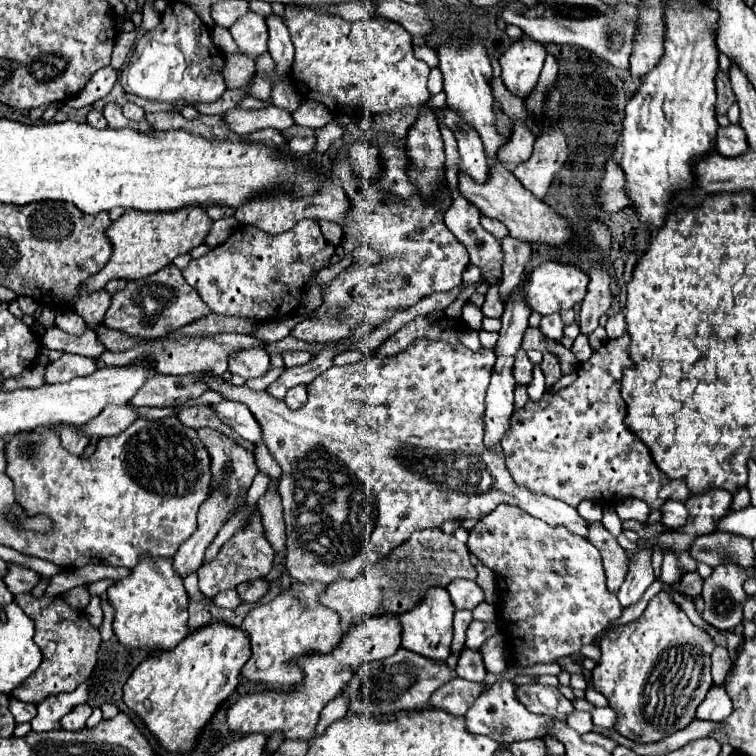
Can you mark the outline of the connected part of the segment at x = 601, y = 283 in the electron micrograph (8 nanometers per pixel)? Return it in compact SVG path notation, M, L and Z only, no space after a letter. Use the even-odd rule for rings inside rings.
M595 264L591 268L591 282L587 286L587 296L581 304L581 314L579 314L581 334L591 334L599 326L599 318L611 306L609 282L611 282L611 278L605 272L605 268Z

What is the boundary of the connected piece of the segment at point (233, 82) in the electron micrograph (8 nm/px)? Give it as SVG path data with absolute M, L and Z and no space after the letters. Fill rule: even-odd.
M241 54L227 56L227 64L225 64L223 72L225 72L227 88L241 88L253 80L255 60L241 56Z

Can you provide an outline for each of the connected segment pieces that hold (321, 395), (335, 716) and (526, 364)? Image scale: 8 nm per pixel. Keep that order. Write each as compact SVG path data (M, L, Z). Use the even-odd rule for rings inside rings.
M417 338L413 340L407 350L399 352L397 356L389 356L389 358L371 358L371 360L359 360L355 364L347 364L347 366L333 366L327 372L319 374L311 384L309 384L309 398L307 404L299 410L289 410L281 400L269 396L265 390L263 392L255 392L247 386L233 386L227 380L223 380L221 376L209 376L203 374L201 380L209 386L209 390L219 392L225 400L233 400L233 402L241 402L245 404L251 414L255 416L255 420L261 426L263 432L263 442L267 444L271 456L277 460L277 464L281 466L281 478L279 478L279 494L281 494L281 502L283 502L283 518L285 518L285 532L287 532L287 558L285 558L285 566L289 570L289 574L301 582L301 584L313 584L313 582L321 582L321 584L331 584L339 578L357 578L361 572L365 572L371 564L377 564L379 560L383 560L383 556L387 556L387 552L391 552L393 548L397 548L399 544L403 544L407 538L411 538L411 534L415 530L425 530L425 528L435 528L445 520L465 520L465 518L483 518L489 512L493 512L499 504L511 504L511 506L519 506L521 510L525 510L527 514L547 522L549 526L565 526L569 532L575 532L579 536L587 536L587 522L579 516L579 512L569 506L563 504L561 500L549 498L545 494L535 494L529 488L517 484L507 466L505 466L505 456L499 444L495 444L493 448L487 448L483 444L483 408L485 408L485 392L489 386L489 378L493 372L493 364L495 364L495 352L493 350L469 350L461 344L447 344L445 340L427 340L427 338ZM447 456L451 456L451 472L439 472L437 470L437 460L445 460ZM427 458L431 458L433 462L427 466Z
M337 696L335 700L331 700L331 704L327 704L327 706L323 708L313 738L315 738L315 736L321 736L329 724L333 724L333 722L339 720L339 718L343 718L345 714L347 714L347 702L343 702L343 696Z
M519 348L517 354L515 354L513 376L515 376L517 386L519 386L519 384L527 386L527 384L531 384L531 380L533 380L533 364L531 364L531 360L527 358L527 352L525 352L523 348Z

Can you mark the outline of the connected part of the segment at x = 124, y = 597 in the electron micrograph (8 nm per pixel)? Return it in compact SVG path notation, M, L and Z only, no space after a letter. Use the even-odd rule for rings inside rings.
M141 558L141 562L131 570L131 576L117 580L107 590L107 596L115 608L115 636L125 648L139 648L147 654L165 652L175 648L189 634L189 596L185 592L183 580L173 570L173 562L167 558Z

